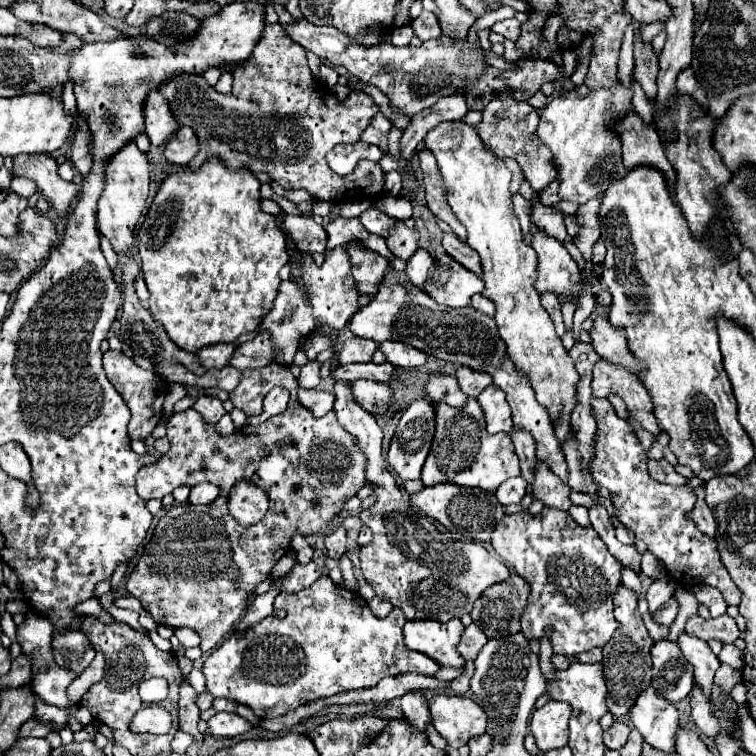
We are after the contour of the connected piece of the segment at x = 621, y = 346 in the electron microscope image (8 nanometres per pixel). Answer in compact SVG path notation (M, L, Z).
M596 314L594 324L590 328L590 338L592 338L592 346L598 352L600 358L612 360L614 364L626 366L630 372L638 374L638 370L642 368L642 364L638 362L638 358L630 352L628 342L626 342L626 330L612 326L608 316L604 314Z

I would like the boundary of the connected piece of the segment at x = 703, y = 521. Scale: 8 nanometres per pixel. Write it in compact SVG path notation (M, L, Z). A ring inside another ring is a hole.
M704 486L696 488L696 496L698 496L698 504L696 504L692 512L690 512L690 517L706 536L714 538L714 536L716 536L716 522L714 522L714 516L712 516L712 512L708 510L705 502Z

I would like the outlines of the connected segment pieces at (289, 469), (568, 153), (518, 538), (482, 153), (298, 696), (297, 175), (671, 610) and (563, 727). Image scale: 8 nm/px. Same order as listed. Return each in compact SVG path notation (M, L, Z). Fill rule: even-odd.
M268 364L264 368L248 368L242 372L240 384L230 392L230 400L236 408L244 410L246 416L254 416L262 412L262 400L270 392L270 388L281 386L290 393L288 408L268 418L260 426L246 424L230 436L220 436L214 426L206 424L196 410L184 410L172 414L168 420L168 440L170 450L152 466L140 468L136 475L136 490L144 501L162 499L171 494L178 486L196 486L200 482L212 482L220 488L220 496L208 506L192 506L180 504L168 510L158 526L154 528L152 540L146 544L142 558L132 570L126 588L132 596L136 596L144 610L152 614L158 624L170 628L192 628L200 634L202 652L216 648L240 620L248 606L248 596L254 588L270 574L272 566L290 550L290 538L296 530L304 536L312 536L324 532L326 524L342 510L344 502L364 486L364 464L366 458L354 444L354 436L350 436L338 422L334 412L328 412L322 418L314 418L310 410L306 410L298 402L298 381L284 364ZM240 478L248 478L262 486L268 492L270 508L266 516L248 528L236 524L236 520L228 514L228 490Z
M616 84L608 90L590 90L586 98L580 98L574 90L566 96L554 98L540 114L538 124L538 138L546 144L552 152L552 164L558 170L558 196L562 200L570 200L576 204L586 204L594 196L600 196L612 180L618 180L626 172L622 164L622 150L620 140L614 132L606 128L608 120L614 120L628 110L632 90Z
M544 508L536 516L524 510L506 514L490 540L498 556L512 564L518 576L532 588L528 606L522 612L522 634L526 638L542 638L546 636L546 628L552 626L554 634L548 638L554 654L566 656L604 646L620 626L612 614L612 594L620 584L618 572L622 568L622 564L610 556L594 528L570 524L570 514L562 510Z
M464 122L438 124L426 134L424 146L436 156L446 184L448 204L468 230L466 244L480 254L484 280L482 296L496 304L494 320L506 344L506 356L530 380L536 400L550 412L554 434L560 444L566 444L572 436L570 414L578 402L578 372L556 336L554 324L534 288L538 256L534 248L524 242L520 224L512 214L510 172L504 162L482 144L476 128Z
M330 576L318 578L312 586L296 594L280 592L276 596L274 610L284 610L286 616L276 618L272 614L246 632L232 632L206 658L202 668L206 676L206 690L214 698L222 696L234 702L240 702L244 706L250 706L254 714L260 718L278 718L278 716L284 716L286 712L292 712L300 704L314 702L318 698L328 698L346 690L372 688L386 676L400 676L410 672L434 676L442 668L436 660L430 660L430 656L406 648L402 640L402 626L406 618L402 616L400 608L394 608L386 618L376 618L370 612L366 600L358 592L336 586Z
M270 24L264 28L262 40L254 48L252 56L244 62L242 67L232 71L233 84L232 96L216 92L204 76L178 76L178 80L170 80L170 84L164 84L158 88L158 92L168 100L172 116L178 120L180 126L190 126L194 134L198 136L200 150L190 160L190 168L196 170L204 160L210 156L218 156L224 160L228 168L248 168L250 172L266 172L274 182L278 182L282 188L304 188L312 194L314 200L324 202L338 202L344 194L352 194L350 186L358 186L358 192L374 198L382 192L384 184L384 172L376 162L360 160L356 170L350 176L340 176L330 170L326 162L326 154L336 144L352 144L358 142L364 128L370 124L370 120L380 112L380 108L374 104L374 100L364 94L352 90L346 100L338 100L332 90L316 80L308 68L304 48L300 44L294 44L284 32L282 26Z
M670 598L660 610L654 612L654 620L664 626L670 626L674 622L676 614L678 614L678 602L676 602L676 598Z
M554 700L534 710L530 718L530 732L540 750L554 750L568 744L570 712L570 704Z

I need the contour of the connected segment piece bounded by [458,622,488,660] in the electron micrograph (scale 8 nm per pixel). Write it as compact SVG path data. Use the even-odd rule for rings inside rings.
M472 622L466 630L464 630L464 634L462 634L462 640L460 640L460 644L458 644L458 650L460 650L460 654L464 656L464 660L474 660L476 656L478 656L478 652L480 652L480 648L486 644L486 636L480 632L480 628Z

